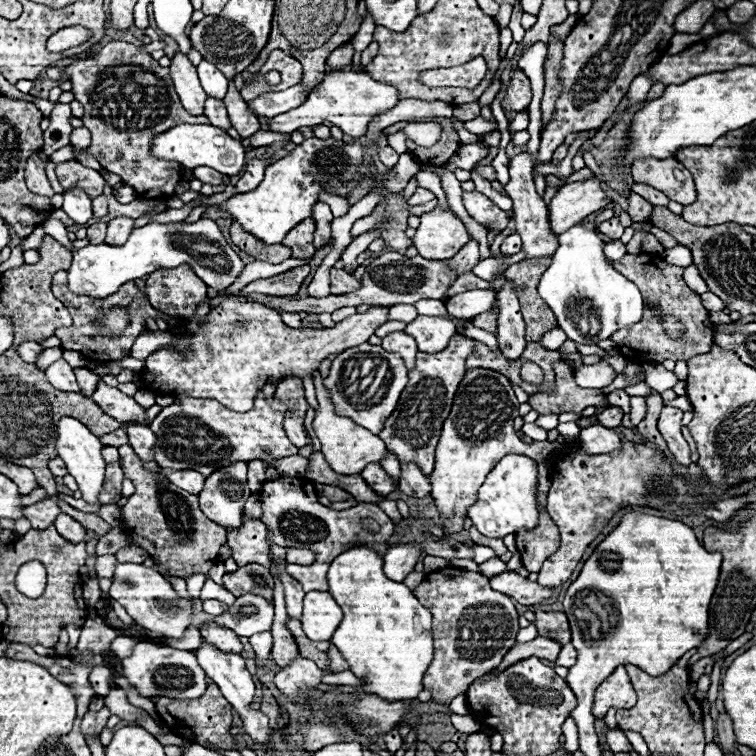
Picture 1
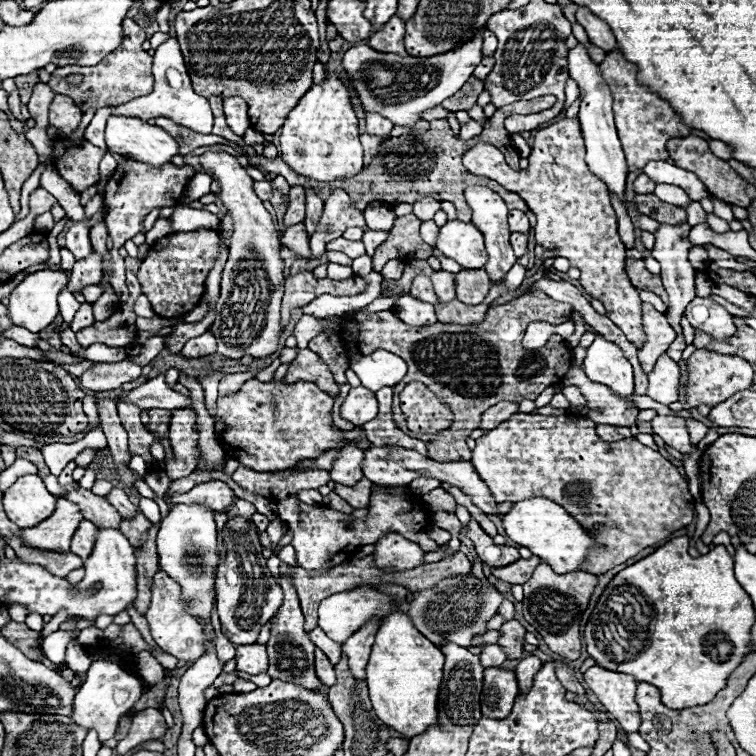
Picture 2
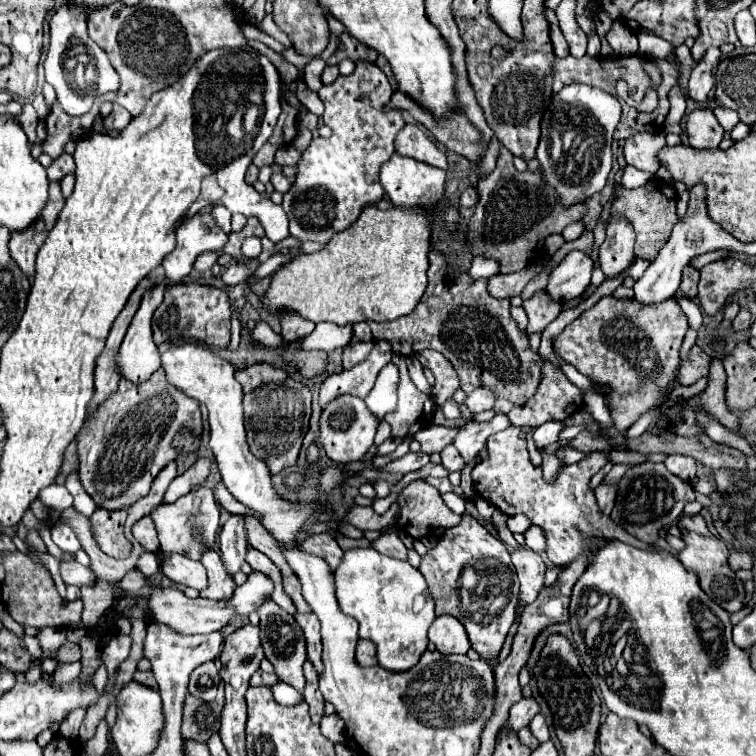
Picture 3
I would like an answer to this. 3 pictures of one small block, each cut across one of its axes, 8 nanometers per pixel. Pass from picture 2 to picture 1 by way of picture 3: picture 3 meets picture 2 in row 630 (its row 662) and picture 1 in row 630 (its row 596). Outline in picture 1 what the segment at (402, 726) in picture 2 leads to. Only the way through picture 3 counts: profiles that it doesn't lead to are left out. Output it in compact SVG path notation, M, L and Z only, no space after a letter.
M364 546L350 548L330 564L328 584L330 584L328 592L334 596L334 600L344 612L344 620L340 622L338 630L332 636L332 644L350 664L350 672L362 680L362 686L354 690L376 694L386 702L414 700L418 692L424 688L422 680L428 664L432 662L432 614L428 612L428 608L424 608L414 598L408 586L388 580L382 570L382 558Z

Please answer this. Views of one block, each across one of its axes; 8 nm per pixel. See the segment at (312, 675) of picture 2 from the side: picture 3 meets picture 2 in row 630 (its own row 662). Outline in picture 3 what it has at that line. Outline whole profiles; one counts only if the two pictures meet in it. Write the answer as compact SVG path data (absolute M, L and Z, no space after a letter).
M268 600L258 610L258 614L260 614L260 640L262 640L264 656L272 662L274 674L278 676L280 682L286 682L292 688L296 688L298 692L302 692L304 690L302 666L306 662L306 640L304 640L304 634L300 632L300 626L288 612L284 612L282 608L276 608L276 604L272 604L272 600Z

